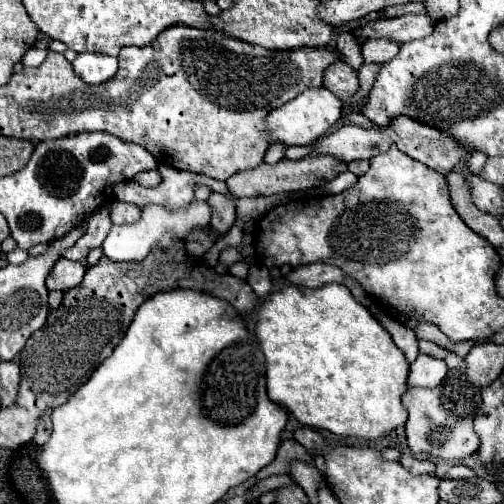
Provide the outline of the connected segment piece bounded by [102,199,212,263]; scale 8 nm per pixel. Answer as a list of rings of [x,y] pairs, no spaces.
[[[196,201],[190,203],[190,207],[182,207],[182,211],[166,211],[164,207],[152,205],[152,207],[144,207],[142,215],[138,219],[138,223],[132,225],[112,225],[102,251],[108,259],[112,261],[134,261],[140,263],[142,259],[148,257],[148,253],[158,247],[158,249],[170,249],[174,247],[178,241],[184,241],[186,235],[190,235],[196,229],[204,229],[210,225],[212,219],[212,207],[206,201]]]

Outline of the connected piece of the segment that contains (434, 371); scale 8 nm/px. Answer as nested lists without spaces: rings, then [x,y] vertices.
[[[418,355],[418,359],[410,365],[408,385],[410,387],[436,387],[446,377],[446,371],[448,367],[442,359]]]

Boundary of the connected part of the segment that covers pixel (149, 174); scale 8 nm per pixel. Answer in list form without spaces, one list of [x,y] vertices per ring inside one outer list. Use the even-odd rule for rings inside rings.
[[[142,171],[140,175],[136,175],[136,183],[144,185],[144,187],[156,187],[162,181],[158,171]]]

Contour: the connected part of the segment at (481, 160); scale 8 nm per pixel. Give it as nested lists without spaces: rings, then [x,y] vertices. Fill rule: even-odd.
[[[475,152],[470,155],[468,167],[472,174],[477,175],[484,167],[487,161],[487,156],[482,152]]]

